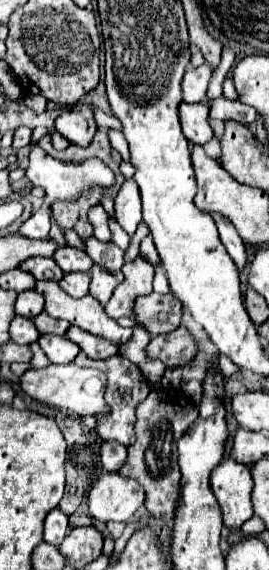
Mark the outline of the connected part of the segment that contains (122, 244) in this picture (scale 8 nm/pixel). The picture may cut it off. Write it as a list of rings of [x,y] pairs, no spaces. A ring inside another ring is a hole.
[[[111,217],[111,219],[109,219],[109,229],[111,229],[111,241],[113,241],[117,247],[125,251],[125,249],[129,247],[131,237],[123,231],[123,227],[117,223],[117,219],[115,219],[115,217]]]

